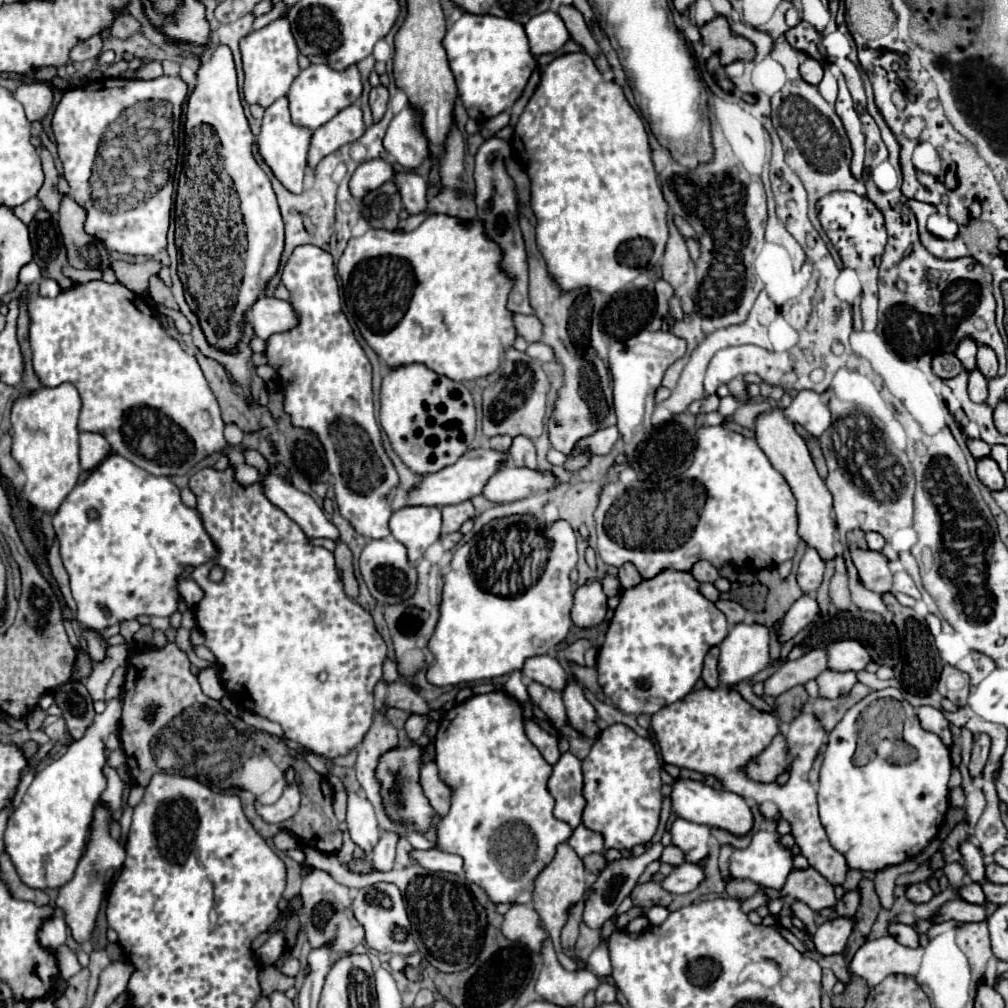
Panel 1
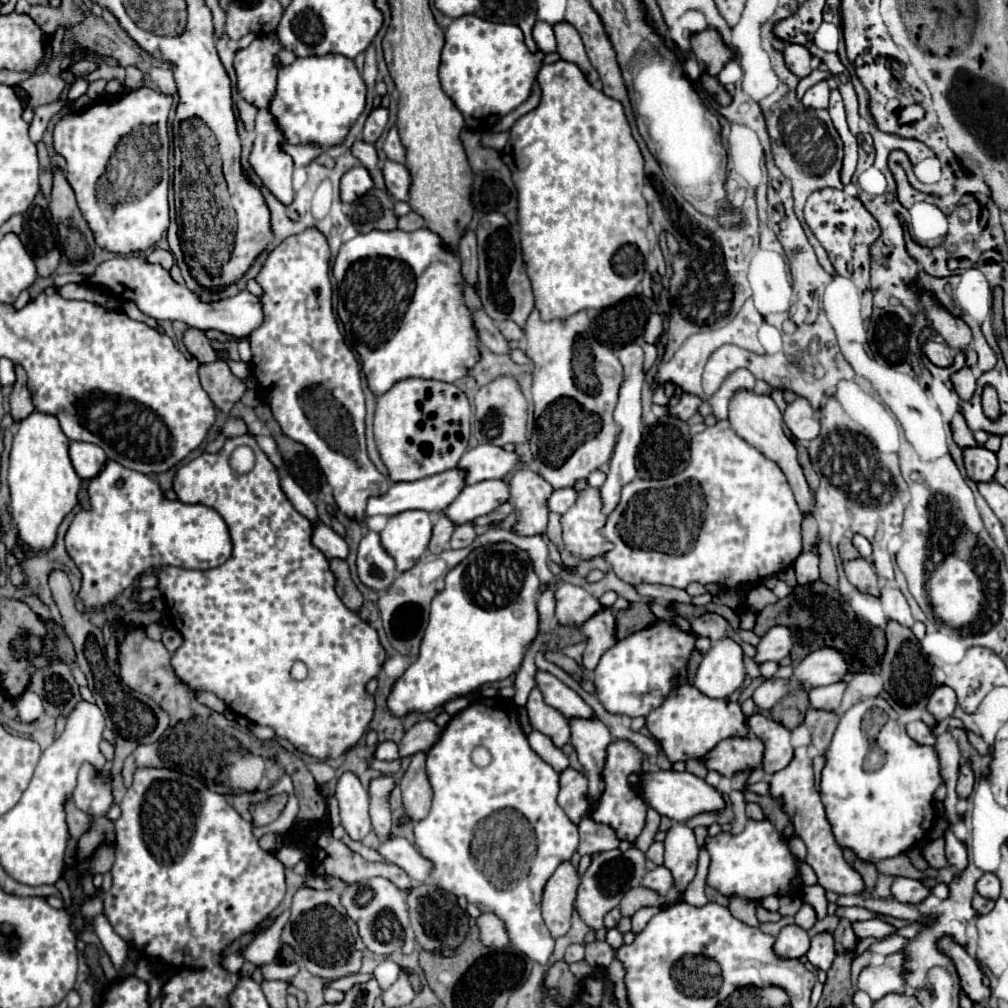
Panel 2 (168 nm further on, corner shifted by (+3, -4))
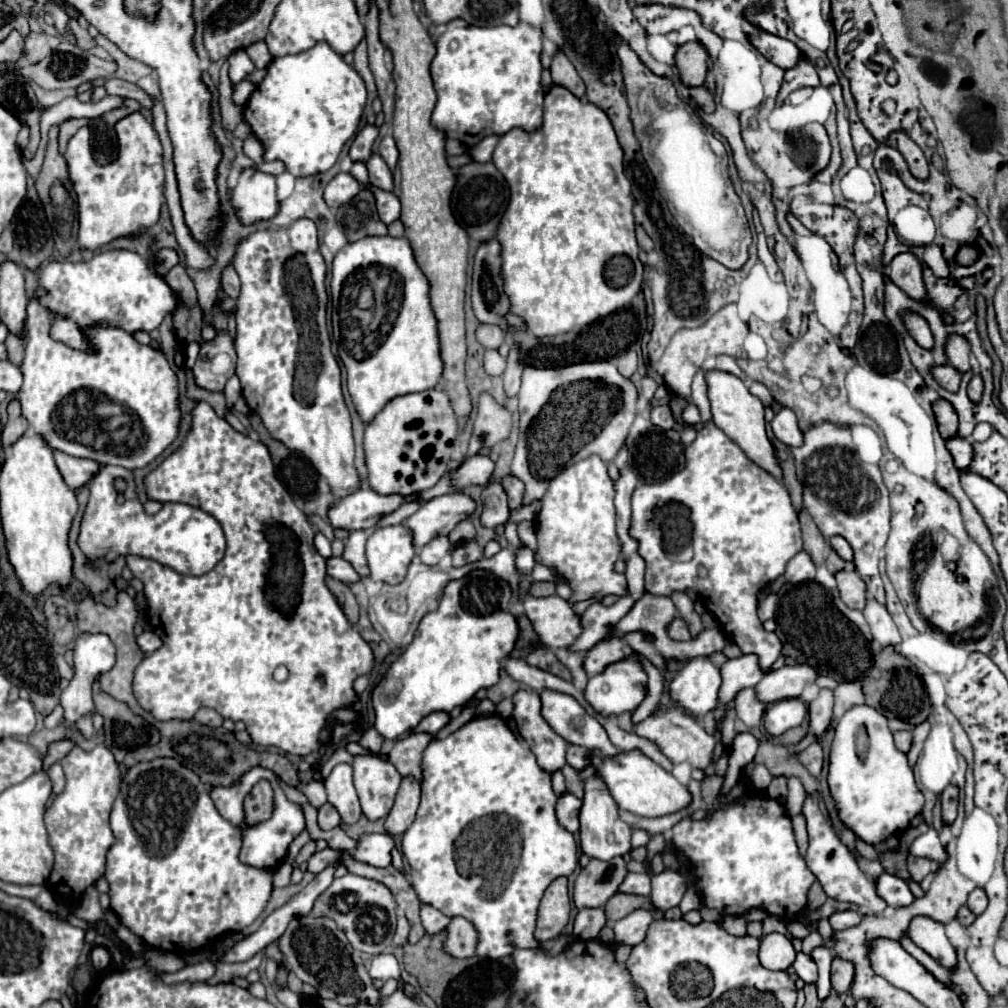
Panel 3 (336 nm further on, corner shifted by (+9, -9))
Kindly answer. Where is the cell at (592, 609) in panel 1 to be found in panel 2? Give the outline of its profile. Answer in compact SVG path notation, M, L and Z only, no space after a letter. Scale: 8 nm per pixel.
M603 606L603 612L595 612L591 620L585 620L579 626L579 630L587 636L587 648L583 652L583 666L587 670L593 670L603 652L615 644L613 628L615 628L615 616L607 606Z

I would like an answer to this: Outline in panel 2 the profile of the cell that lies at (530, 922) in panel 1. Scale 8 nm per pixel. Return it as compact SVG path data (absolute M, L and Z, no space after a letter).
M481 914L477 918L477 926L481 930L481 942L485 946L489 946L489 948L493 946L495 950L501 950L511 944L511 940L507 936L507 928L503 928L503 920L499 920L499 916Z

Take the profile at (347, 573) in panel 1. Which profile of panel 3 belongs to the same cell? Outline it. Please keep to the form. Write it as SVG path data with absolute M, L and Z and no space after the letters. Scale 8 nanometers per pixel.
M325 577L325 583L327 583L327 587L329 587L329 591L335 595L335 599L337 599L337 603L341 605L341 609L343 609L343 613L345 613L345 617L349 619L349 623L357 623L359 621L359 607L357 607L357 601L355 601L355 595L351 593L351 589L349 589L349 585L345 585L345 583L341 583L341 581L337 581L337 579L333 579L333 577Z

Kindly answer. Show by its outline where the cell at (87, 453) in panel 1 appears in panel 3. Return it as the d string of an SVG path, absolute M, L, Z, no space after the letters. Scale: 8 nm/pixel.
M55 451L53 455L55 455L55 465L57 465L63 481L73 491L83 487L99 471L99 463L93 459L71 457L71 455L61 453L61 451Z

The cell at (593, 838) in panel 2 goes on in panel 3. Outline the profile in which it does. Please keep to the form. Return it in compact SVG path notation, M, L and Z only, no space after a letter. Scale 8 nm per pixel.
M593 767L581 771L581 781L585 785L585 799L583 799L583 807L581 807L581 849L585 855L601 859L601 861L609 861L617 855L625 855L631 851L631 829L627 823L623 823L619 819L619 809L617 803L613 801L613 797L609 795L607 787L603 785L603 781L595 775Z

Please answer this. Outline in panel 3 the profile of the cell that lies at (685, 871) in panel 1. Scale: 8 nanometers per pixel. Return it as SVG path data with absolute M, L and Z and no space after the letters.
M627 873L625 881L619 885L621 893L633 895L649 895L651 893L651 877L647 873Z

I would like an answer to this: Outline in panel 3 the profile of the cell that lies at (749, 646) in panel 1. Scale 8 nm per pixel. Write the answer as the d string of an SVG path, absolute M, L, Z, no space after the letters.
M695 657L671 679L669 697L683 713L699 719L715 707L719 687L719 667L707 657Z

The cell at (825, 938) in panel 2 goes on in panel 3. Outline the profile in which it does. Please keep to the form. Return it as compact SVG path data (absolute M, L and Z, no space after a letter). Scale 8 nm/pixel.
M797 953L795 963L793 963L793 969L799 975L799 979L803 979L805 983L815 983L817 981L817 965L805 953Z

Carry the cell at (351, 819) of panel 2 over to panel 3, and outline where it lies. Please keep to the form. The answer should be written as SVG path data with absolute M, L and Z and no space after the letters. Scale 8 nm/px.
M339 763L333 767L325 781L325 789L329 803L337 807L343 823L357 823L361 817L361 807L353 785L353 769L349 763Z

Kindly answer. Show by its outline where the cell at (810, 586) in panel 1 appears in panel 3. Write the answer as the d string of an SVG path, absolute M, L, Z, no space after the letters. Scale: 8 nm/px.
M801 551L801 553L797 553L795 557L789 559L789 565L785 569L785 579L791 581L791 583L815 579L815 565L805 551Z

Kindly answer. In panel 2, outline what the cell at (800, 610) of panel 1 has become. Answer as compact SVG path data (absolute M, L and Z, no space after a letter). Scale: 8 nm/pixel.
M773 626L759 642L757 646L757 656L755 662L765 662L765 660L773 660L779 662L781 658L789 656L793 648L793 640L791 640L791 630L789 628L779 628Z

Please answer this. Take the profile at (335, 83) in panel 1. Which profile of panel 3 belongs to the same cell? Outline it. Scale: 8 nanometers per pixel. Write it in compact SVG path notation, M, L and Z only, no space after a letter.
M319 41L307 51L297 55L275 57L267 65L267 73L263 81L255 87L249 101L243 107L243 119L251 127L251 133L265 145L265 161L283 161L285 171L295 177L309 177L317 173L325 173L331 169L343 149L343 145L353 137L359 127L363 107L365 107L367 91L359 73L343 61L339 53L335 53L325 41Z

